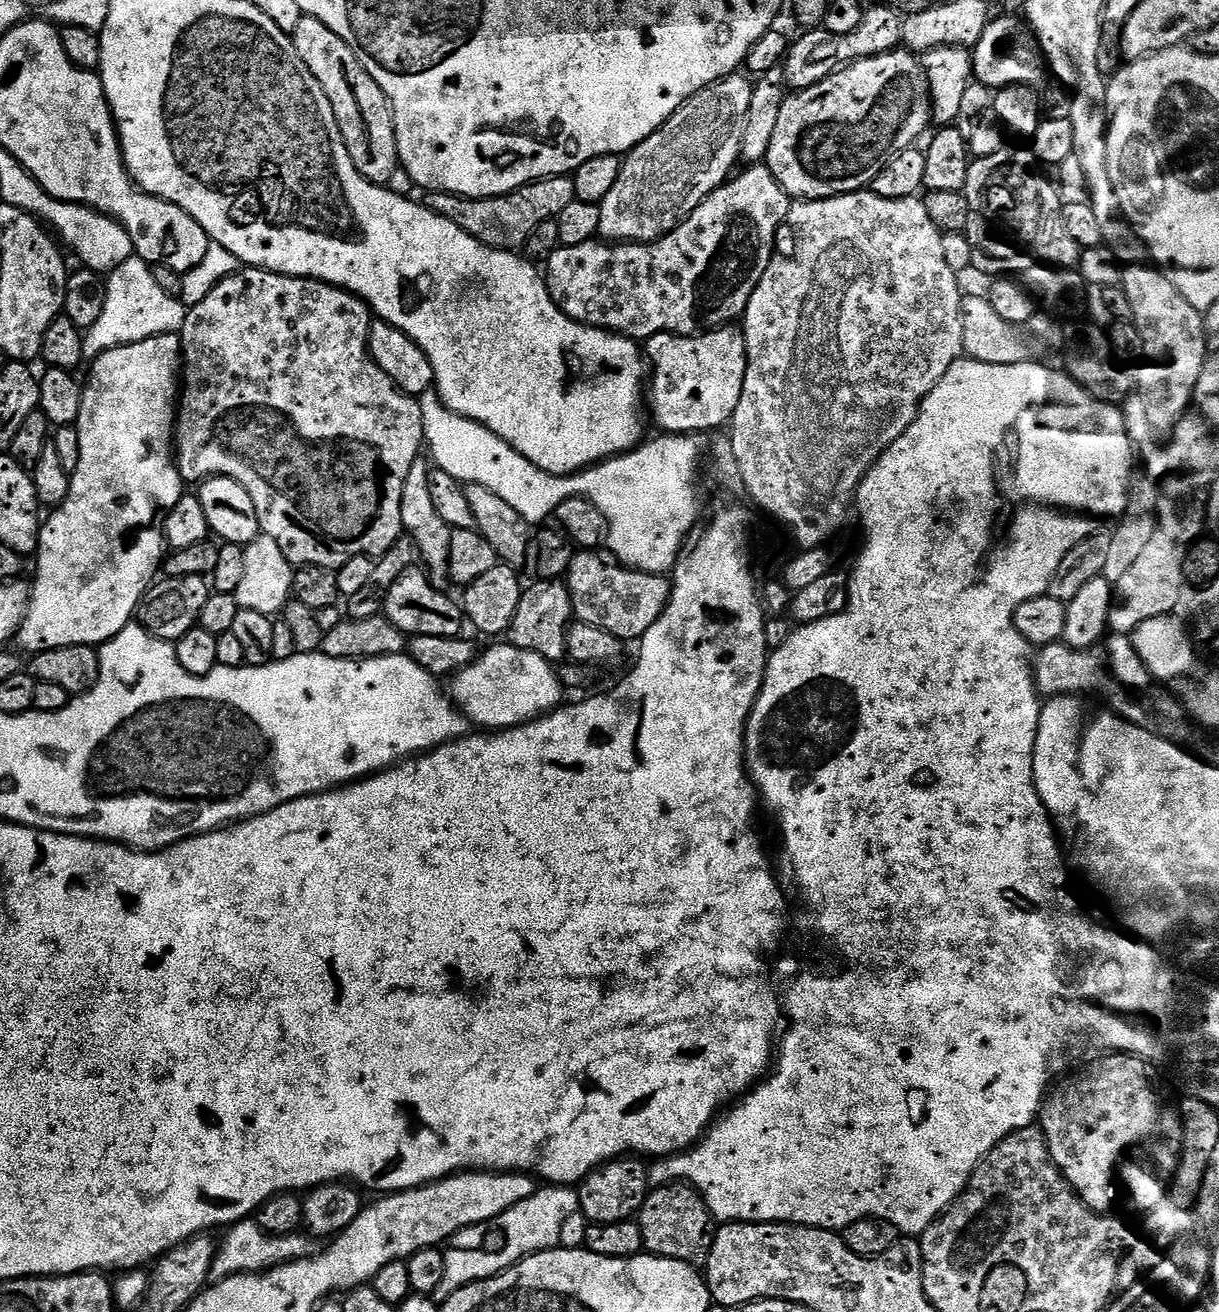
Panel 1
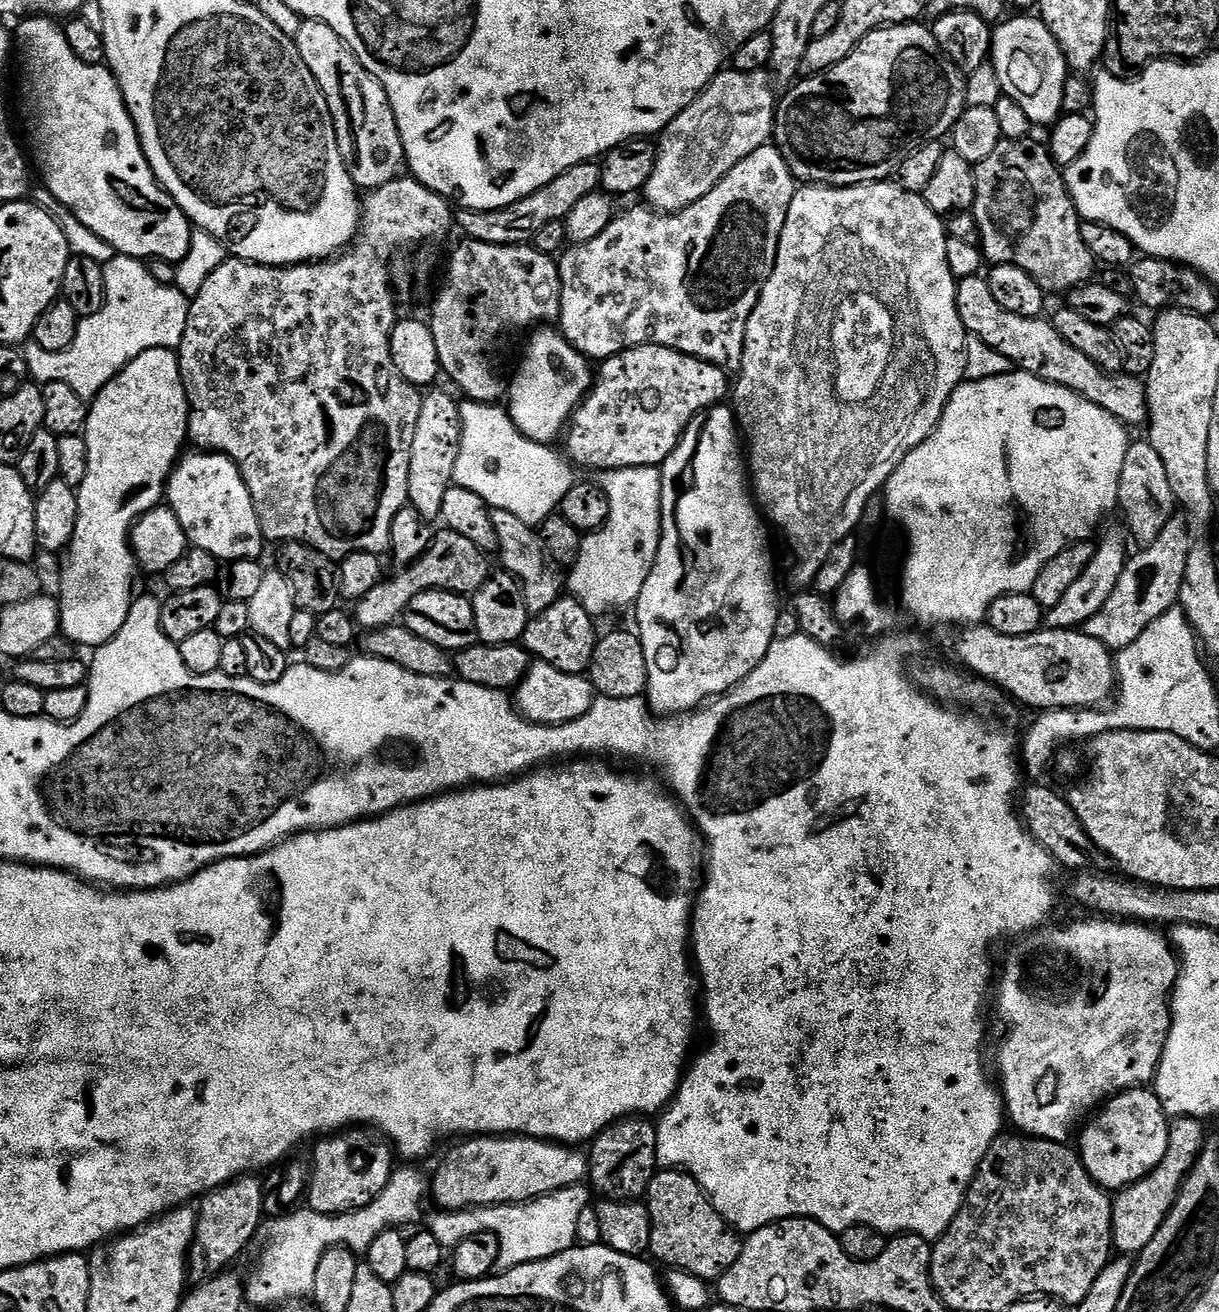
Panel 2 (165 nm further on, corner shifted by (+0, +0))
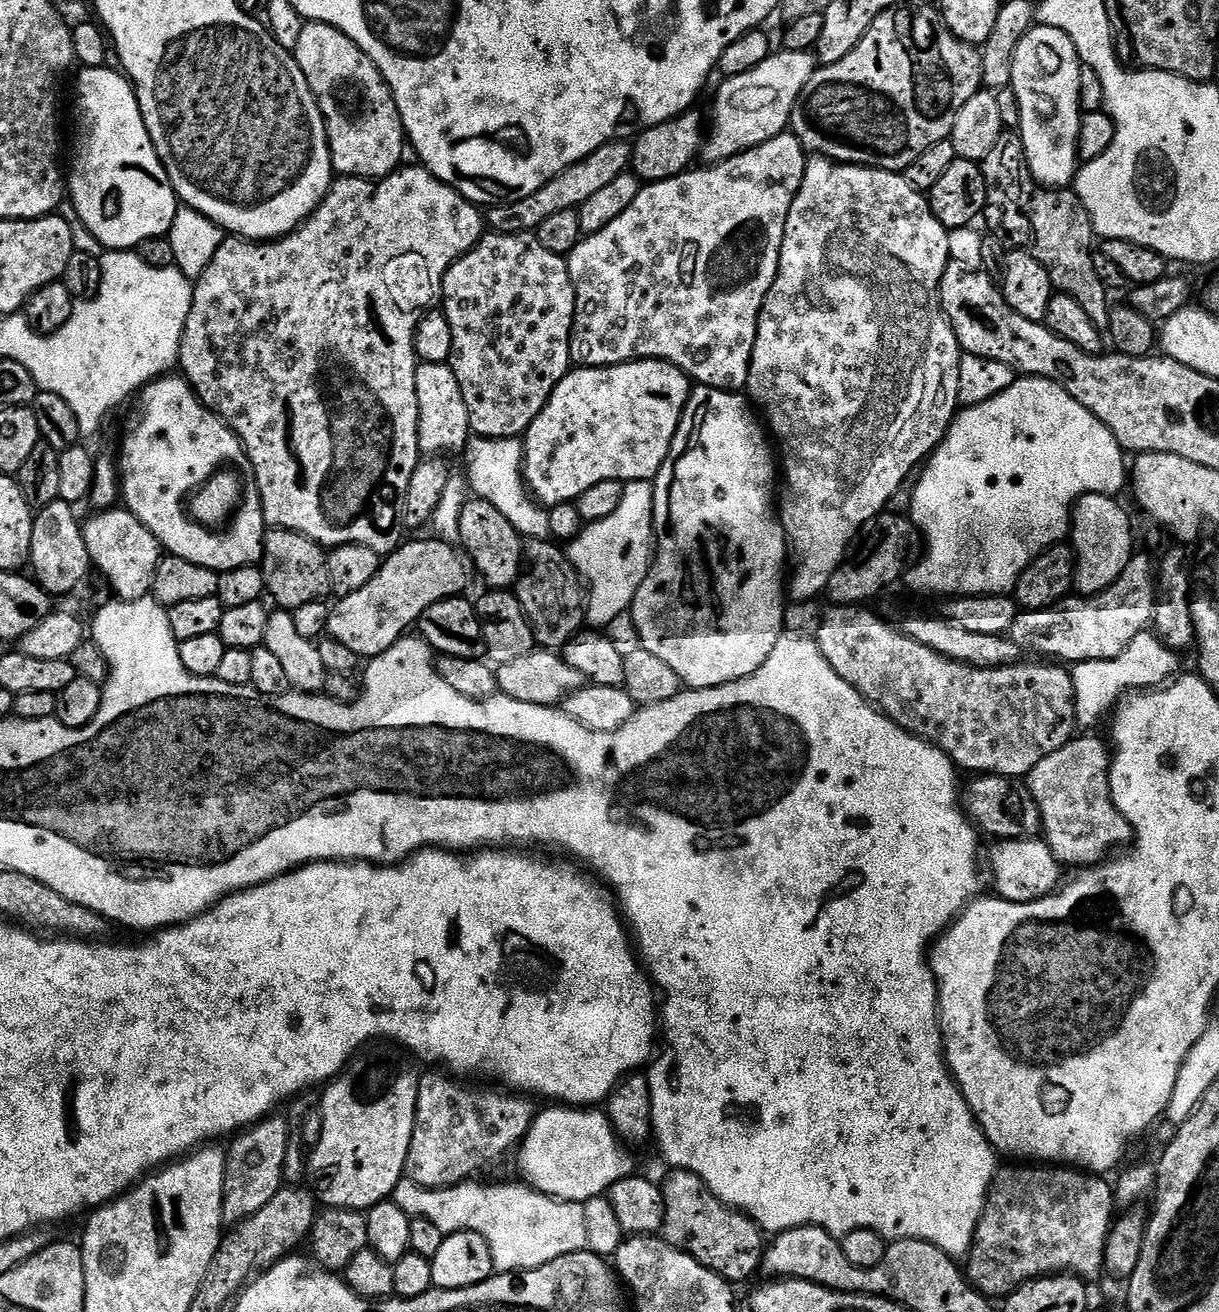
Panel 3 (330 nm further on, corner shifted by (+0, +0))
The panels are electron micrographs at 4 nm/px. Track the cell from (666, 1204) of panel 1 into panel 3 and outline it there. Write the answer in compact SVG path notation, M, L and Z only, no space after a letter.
M681 1168L669 1171L667 1173L669 1176L662 1180L662 1187L664 1189L664 1201L666 1202L666 1222L664 1223L664 1231L662 1233L662 1238L667 1244L670 1246L674 1246L678 1250L682 1250L686 1254L690 1254L695 1260L701 1264L702 1266L706 1266L713 1272L714 1274L718 1274L722 1279L731 1282L733 1285L739 1286L743 1280L748 1280L752 1275L757 1271L758 1273L761 1271L763 1262L764 1262L764 1254L766 1251L766 1236L762 1229L754 1223L752 1219L748 1217L744 1212L739 1212L737 1208L729 1208L728 1205L722 1203L720 1199L717 1198L715 1194L708 1189L706 1186L706 1182L702 1182L702 1178L698 1178L698 1174L694 1174L693 1172L687 1172L686 1170L682 1170Z

